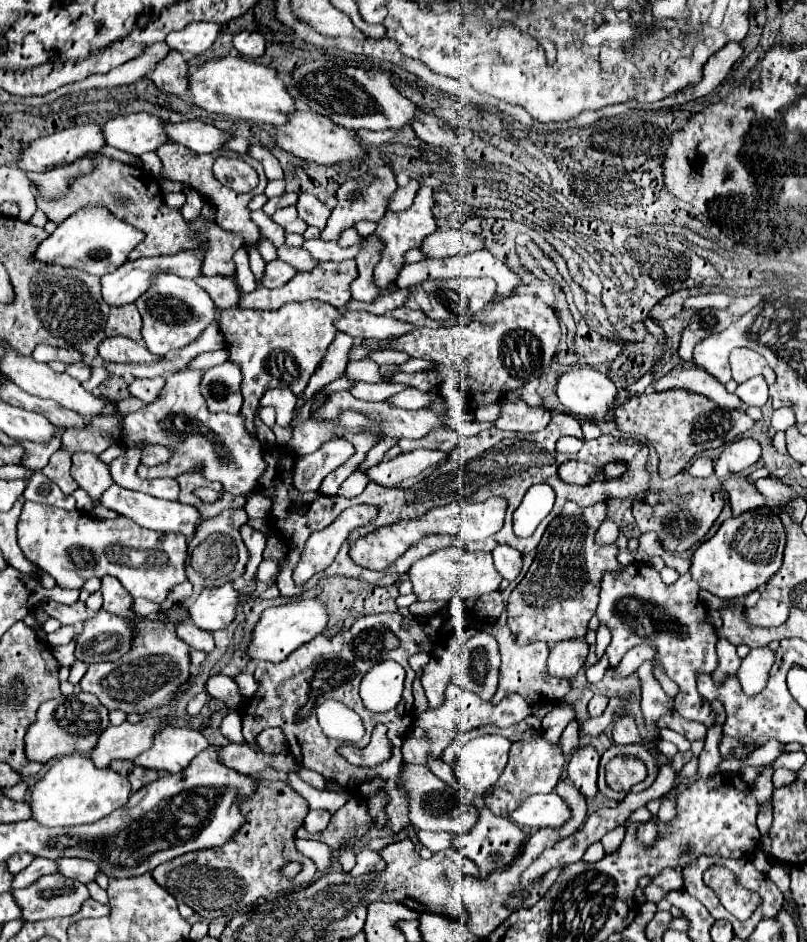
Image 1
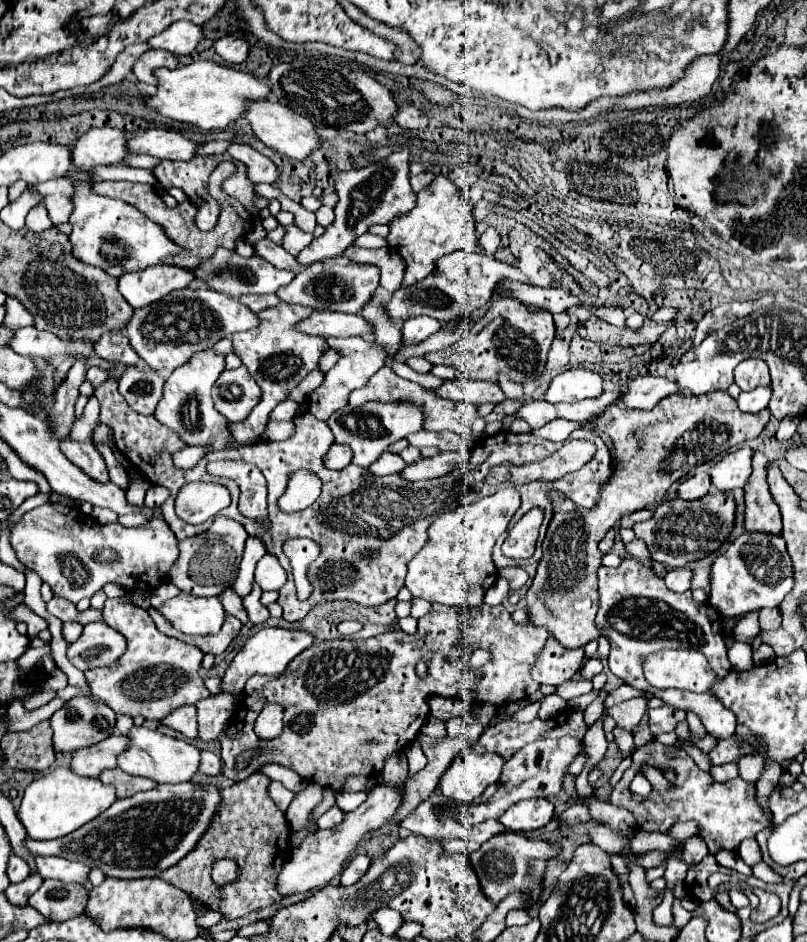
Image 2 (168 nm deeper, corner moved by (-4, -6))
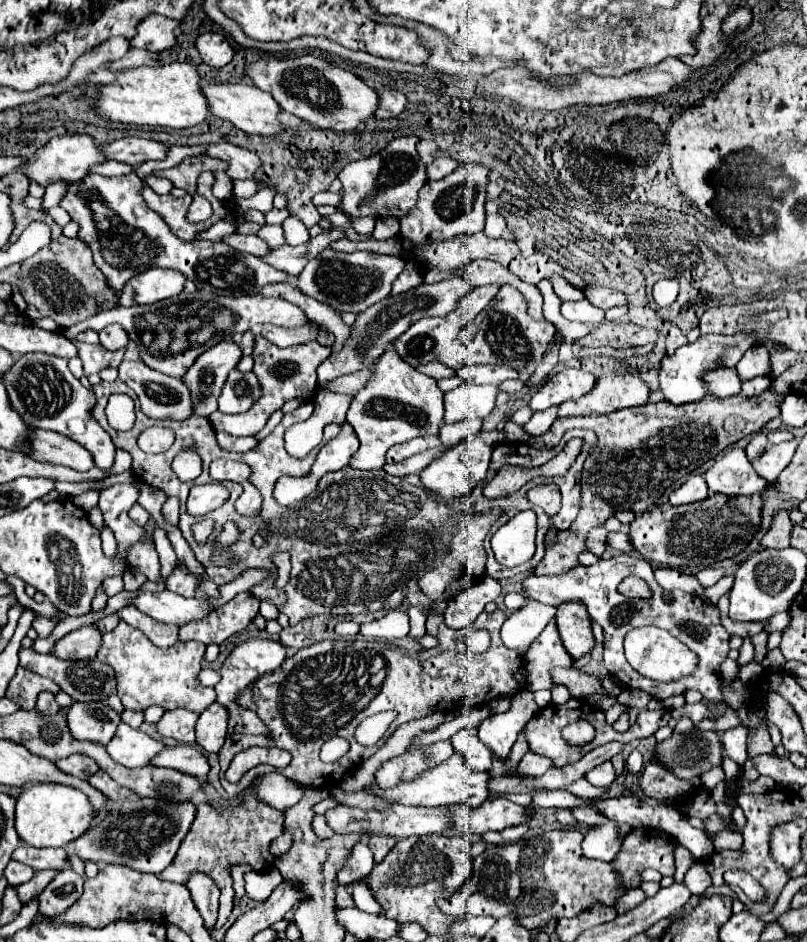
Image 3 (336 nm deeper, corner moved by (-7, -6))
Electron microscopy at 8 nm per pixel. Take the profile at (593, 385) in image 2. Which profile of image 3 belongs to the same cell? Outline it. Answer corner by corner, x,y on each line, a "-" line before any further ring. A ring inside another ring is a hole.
564,369
556,375
550,375
546,383
530,397
530,409
532,411
546,411
548,407
560,405
568,399
580,399
594,387
596,377
580,371
580,369

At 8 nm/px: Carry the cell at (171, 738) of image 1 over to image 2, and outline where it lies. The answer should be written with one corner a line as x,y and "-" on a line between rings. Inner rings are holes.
133,727
129,731
129,739
131,739
129,749
117,759
117,767
129,775
147,777
157,783
183,783
183,781
191,781
191,777
199,769
201,751
185,739
169,737
147,727

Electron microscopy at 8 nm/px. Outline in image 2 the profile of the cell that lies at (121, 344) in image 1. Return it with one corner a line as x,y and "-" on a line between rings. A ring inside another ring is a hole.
113,331
113,333
103,335
103,337
95,343
95,353
97,353
101,359
115,361
115,363
121,363
121,365
127,365
127,367
133,367
133,365
137,365
137,361
139,361
139,355
137,355
137,353
133,351
133,347
129,345
127,335
123,335
121,331

